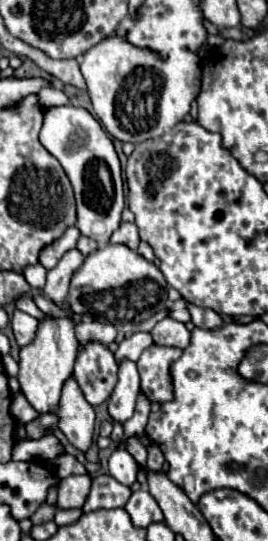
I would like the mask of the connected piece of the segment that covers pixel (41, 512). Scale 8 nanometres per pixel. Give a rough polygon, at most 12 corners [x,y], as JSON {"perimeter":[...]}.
{"perimeter":[[39,506],[31,516],[33,524],[51,522],[57,506]]}

